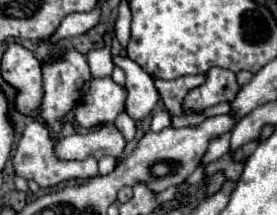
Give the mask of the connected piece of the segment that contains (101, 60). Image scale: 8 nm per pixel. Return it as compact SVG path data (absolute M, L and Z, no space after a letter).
M108 33L104 35L104 41L105 46L102 50L90 50L90 52L86 54L90 72L92 72L94 78L110 76L110 74L112 74L112 68L114 68L111 57L112 38Z

